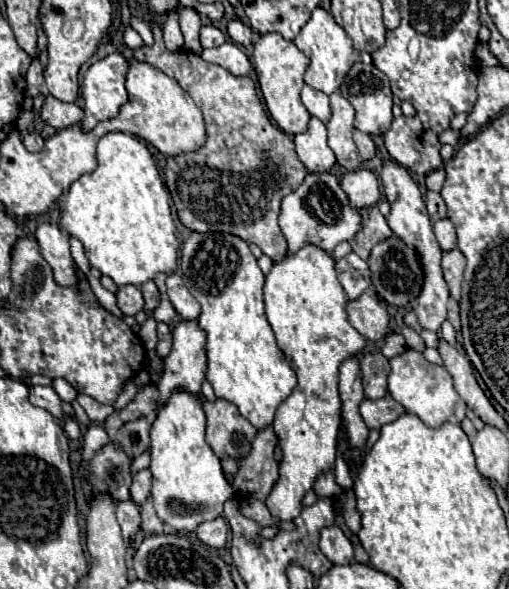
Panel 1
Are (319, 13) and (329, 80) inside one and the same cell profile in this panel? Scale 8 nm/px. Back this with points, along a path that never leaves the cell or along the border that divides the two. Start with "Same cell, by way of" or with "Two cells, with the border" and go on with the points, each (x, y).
Same cell, by way of (319, 34), (330, 79)

